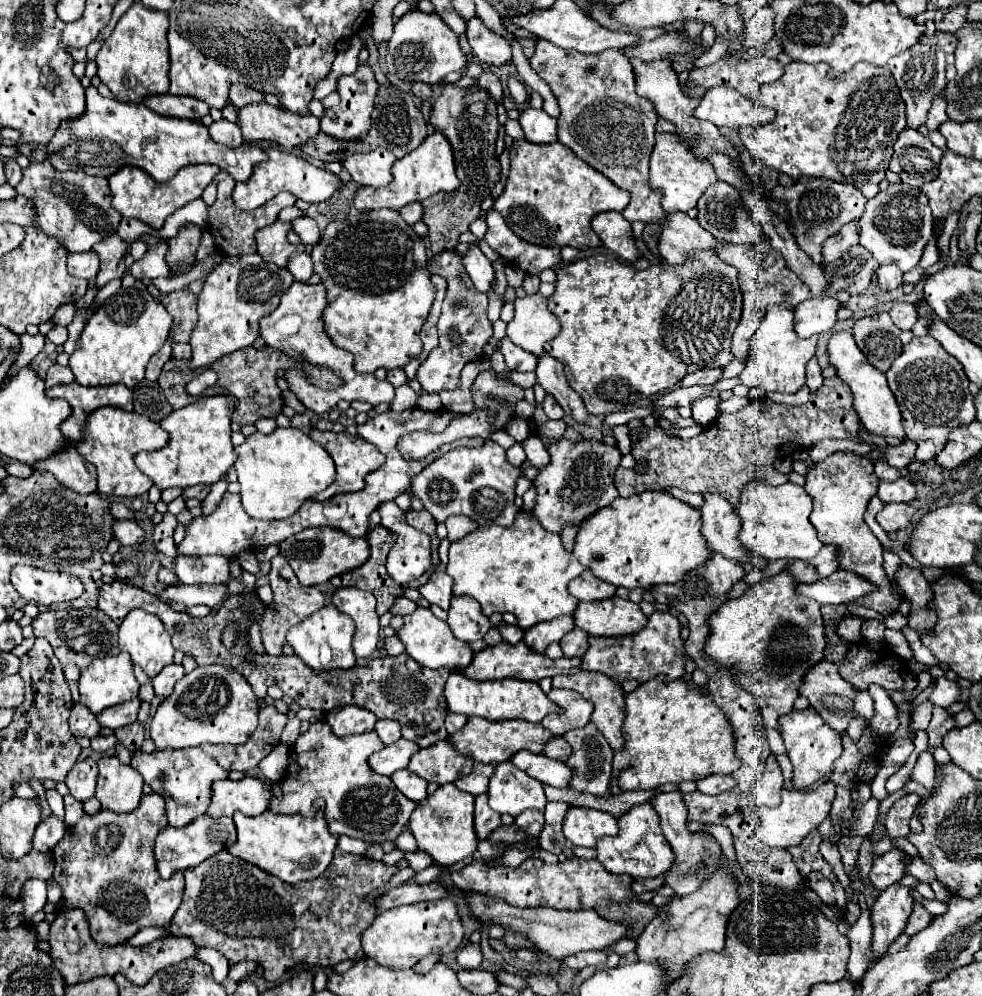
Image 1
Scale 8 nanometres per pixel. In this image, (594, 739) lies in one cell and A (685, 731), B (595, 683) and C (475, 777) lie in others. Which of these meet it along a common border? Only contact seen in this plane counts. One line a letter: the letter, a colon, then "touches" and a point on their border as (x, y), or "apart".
A: touches (612, 765)
B: touches (603, 736)
C: apart

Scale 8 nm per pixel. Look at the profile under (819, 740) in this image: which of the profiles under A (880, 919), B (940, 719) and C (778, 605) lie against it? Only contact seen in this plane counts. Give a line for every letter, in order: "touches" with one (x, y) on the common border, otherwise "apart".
A: apart
B: apart
C: touches (783, 715)

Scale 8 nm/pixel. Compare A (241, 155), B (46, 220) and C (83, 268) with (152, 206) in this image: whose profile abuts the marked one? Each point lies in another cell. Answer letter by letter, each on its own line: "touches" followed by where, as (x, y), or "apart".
A: touches (168, 178)
B: touches (111, 199)
C: apart

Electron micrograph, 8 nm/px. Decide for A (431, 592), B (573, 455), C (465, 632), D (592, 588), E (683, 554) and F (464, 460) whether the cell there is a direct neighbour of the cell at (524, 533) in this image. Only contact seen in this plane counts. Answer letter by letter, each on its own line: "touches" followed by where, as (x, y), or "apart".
A: touches (451, 578)
B: touches (542, 524)
C: touches (475, 600)
D: touches (571, 580)
E: touches (578, 561)
F: touches (501, 525)

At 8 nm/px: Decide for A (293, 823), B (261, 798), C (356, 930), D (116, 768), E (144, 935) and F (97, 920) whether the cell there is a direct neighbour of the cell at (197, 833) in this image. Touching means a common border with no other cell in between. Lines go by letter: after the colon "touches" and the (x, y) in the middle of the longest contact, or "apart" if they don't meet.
A: touches (236, 833)
B: touches (218, 817)
C: touches (205, 859)
D: apart
E: apart
F: touches (156, 862)

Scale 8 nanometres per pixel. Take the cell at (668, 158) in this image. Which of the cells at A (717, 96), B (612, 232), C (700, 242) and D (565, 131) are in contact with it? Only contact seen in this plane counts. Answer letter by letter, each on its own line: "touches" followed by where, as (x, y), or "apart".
A: apart
B: apart
C: touches (676, 212)
D: touches (648, 176)

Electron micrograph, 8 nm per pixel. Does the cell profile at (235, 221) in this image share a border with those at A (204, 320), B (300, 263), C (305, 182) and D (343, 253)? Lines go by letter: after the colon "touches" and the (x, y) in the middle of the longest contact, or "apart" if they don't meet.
A: touches (240, 254)
B: apart
C: touches (263, 203)
D: apart

